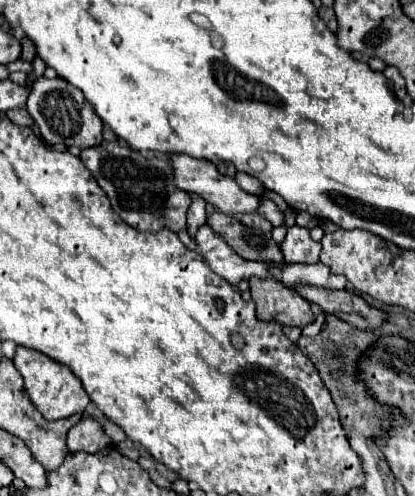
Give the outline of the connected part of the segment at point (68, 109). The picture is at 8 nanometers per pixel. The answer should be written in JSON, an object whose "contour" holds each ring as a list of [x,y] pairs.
{"contour":[[[37,78],[33,82],[31,94],[27,98],[27,112],[33,116],[35,124],[41,130],[41,136],[49,144],[71,144],[77,148],[91,148],[103,142],[103,122],[101,118],[93,112],[91,104],[85,100],[83,92],[69,86],[63,78]]]}

